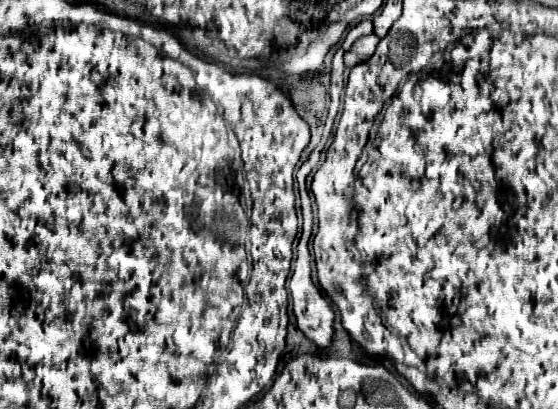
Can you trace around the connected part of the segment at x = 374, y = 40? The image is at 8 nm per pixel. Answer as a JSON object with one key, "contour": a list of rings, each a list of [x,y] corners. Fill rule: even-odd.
{"contour":[[[372,33],[372,35],[366,35],[366,37],[360,37],[360,39],[352,45],[352,49],[344,53],[344,63],[346,63],[346,67],[350,69],[352,65],[356,65],[356,63],[360,63],[360,61],[370,59],[370,57],[374,55],[378,43],[380,43],[380,39],[378,39],[374,33]]]}

